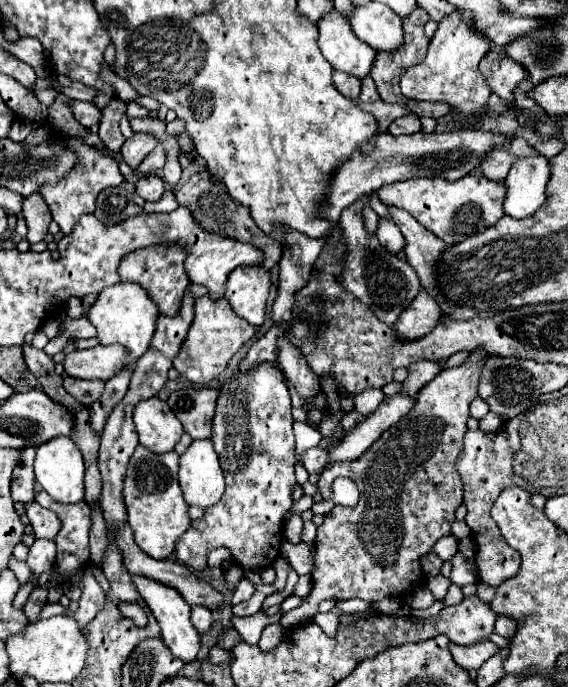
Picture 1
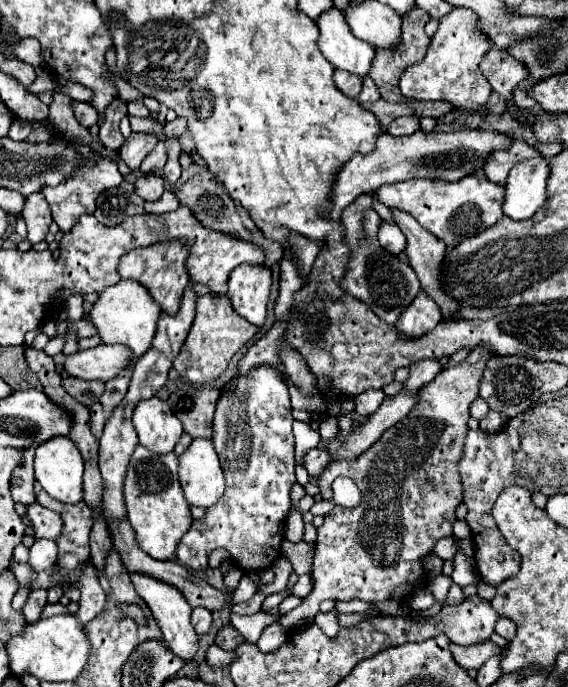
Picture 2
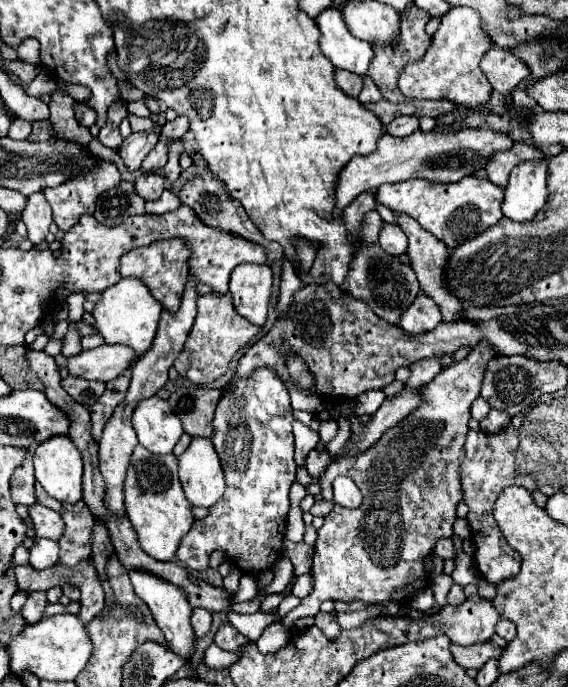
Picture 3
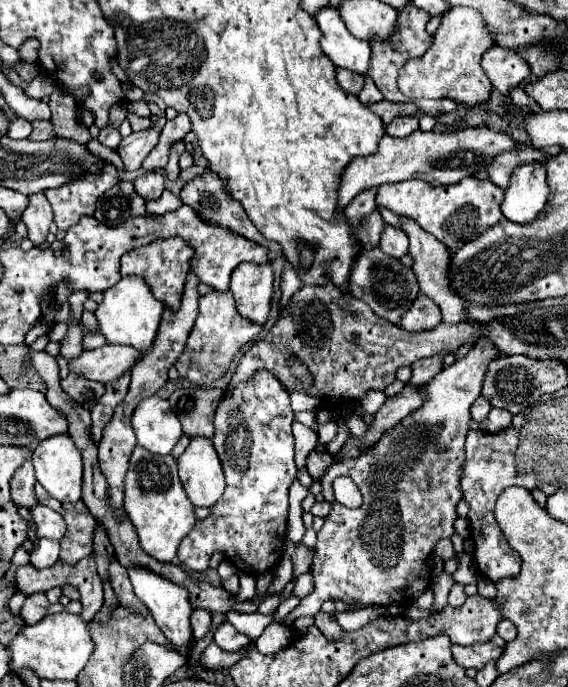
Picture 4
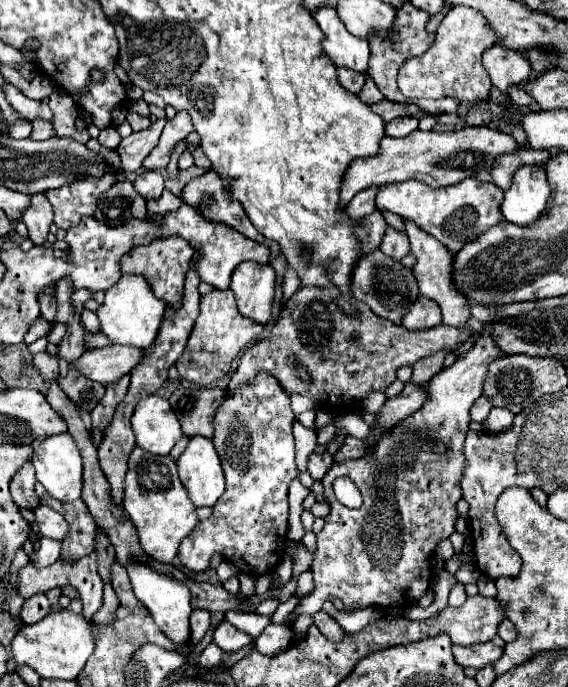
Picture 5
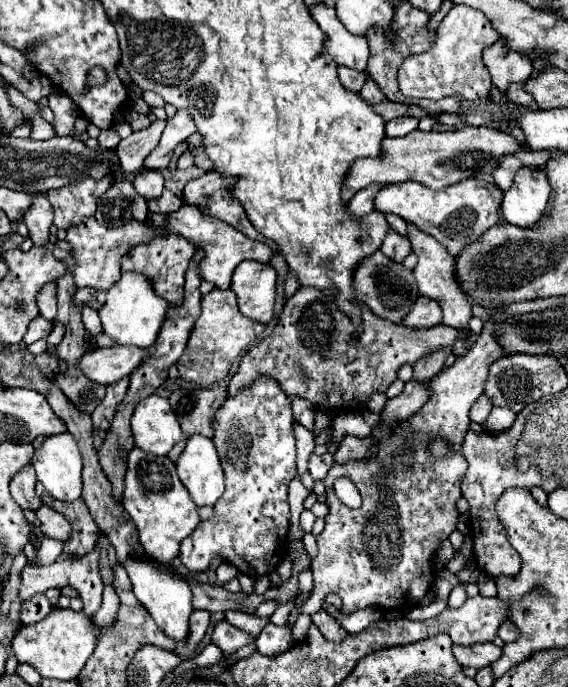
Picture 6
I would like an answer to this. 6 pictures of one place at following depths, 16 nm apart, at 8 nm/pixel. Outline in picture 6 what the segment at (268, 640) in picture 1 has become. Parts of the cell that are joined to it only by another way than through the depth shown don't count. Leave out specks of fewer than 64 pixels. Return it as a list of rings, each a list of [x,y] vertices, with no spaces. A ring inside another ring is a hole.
[[[266,624],[256,640],[256,648],[264,656],[274,656],[274,654],[278,656],[280,652],[286,652],[292,646],[294,646],[294,640],[288,626],[276,628],[274,624]]]

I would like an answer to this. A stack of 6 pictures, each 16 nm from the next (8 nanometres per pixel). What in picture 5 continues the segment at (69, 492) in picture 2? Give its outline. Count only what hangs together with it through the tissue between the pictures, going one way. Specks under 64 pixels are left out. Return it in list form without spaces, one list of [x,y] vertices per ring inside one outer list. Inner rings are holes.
[[[68,432],[48,436],[46,440],[42,440],[42,444],[34,450],[32,464],[36,468],[38,482],[46,488],[46,492],[52,498],[56,498],[60,502],[74,502],[80,498],[80,492],[82,492],[82,456],[78,452],[74,438]]]

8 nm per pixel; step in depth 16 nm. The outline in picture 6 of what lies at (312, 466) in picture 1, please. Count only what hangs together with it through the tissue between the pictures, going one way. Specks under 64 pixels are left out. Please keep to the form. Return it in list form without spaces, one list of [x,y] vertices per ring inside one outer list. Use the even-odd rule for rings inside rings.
[[[328,452],[324,456],[312,454],[310,456],[310,474],[312,474],[312,478],[322,480],[328,474],[328,468],[332,468],[332,464],[334,464],[332,454],[328,454]]]

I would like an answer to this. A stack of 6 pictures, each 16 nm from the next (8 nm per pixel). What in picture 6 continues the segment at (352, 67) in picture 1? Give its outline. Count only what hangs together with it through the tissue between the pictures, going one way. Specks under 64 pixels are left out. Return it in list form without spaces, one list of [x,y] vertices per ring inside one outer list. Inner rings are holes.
[[[326,4],[312,6],[310,16],[318,22],[322,32],[328,36],[326,50],[340,66],[356,68],[360,72],[366,70],[370,52],[368,52],[368,42],[364,36],[356,36],[356,34],[348,32],[344,28],[344,24],[338,20],[334,8],[330,8]]]

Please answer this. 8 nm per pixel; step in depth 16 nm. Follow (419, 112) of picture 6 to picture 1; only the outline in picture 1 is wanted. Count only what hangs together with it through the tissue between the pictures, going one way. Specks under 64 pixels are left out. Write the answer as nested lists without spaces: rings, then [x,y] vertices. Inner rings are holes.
[[[378,100],[378,102],[372,102],[372,104],[358,102],[358,106],[364,108],[366,112],[372,112],[372,116],[376,116],[376,120],[380,124],[380,132],[386,132],[386,128],[390,126],[392,120],[406,116],[406,114],[412,114],[408,104],[388,104],[384,100]]]

